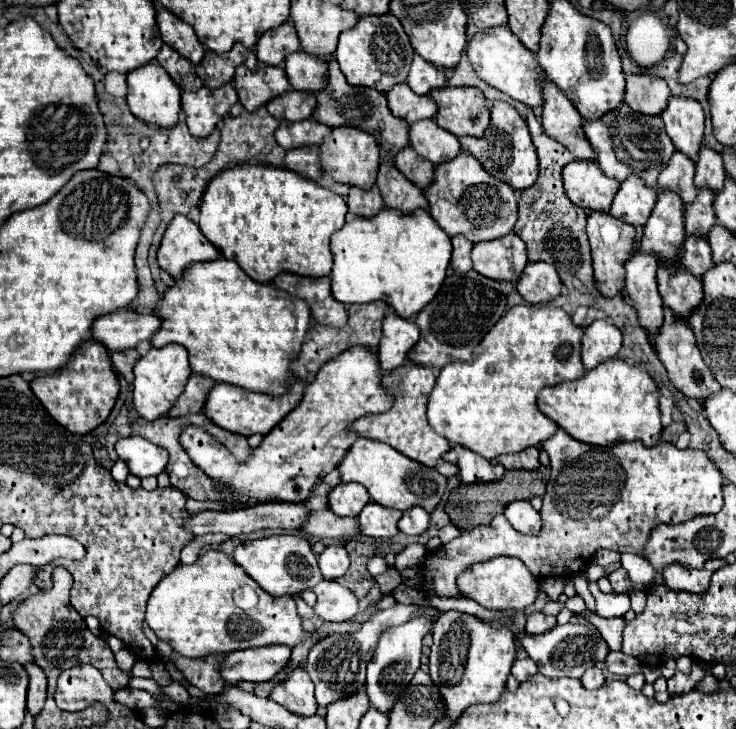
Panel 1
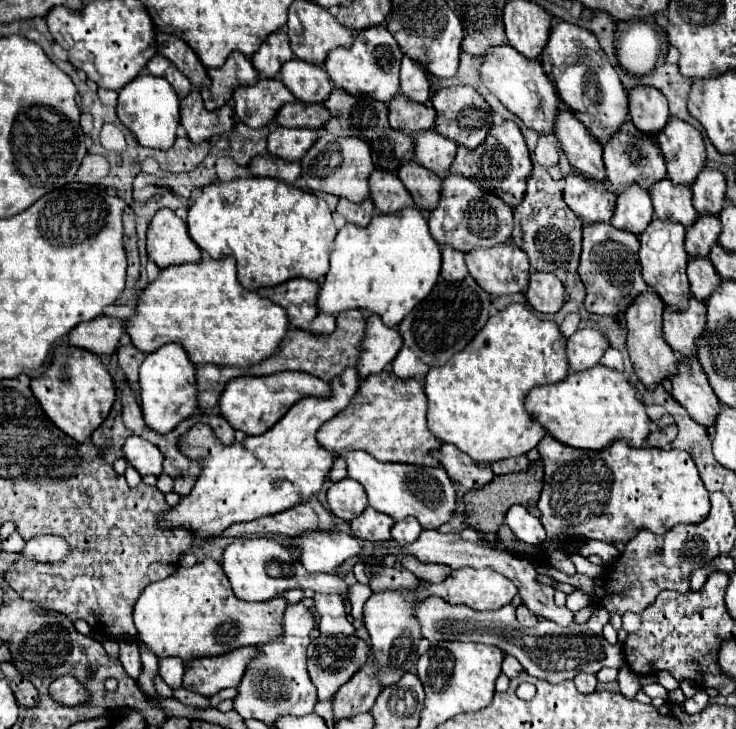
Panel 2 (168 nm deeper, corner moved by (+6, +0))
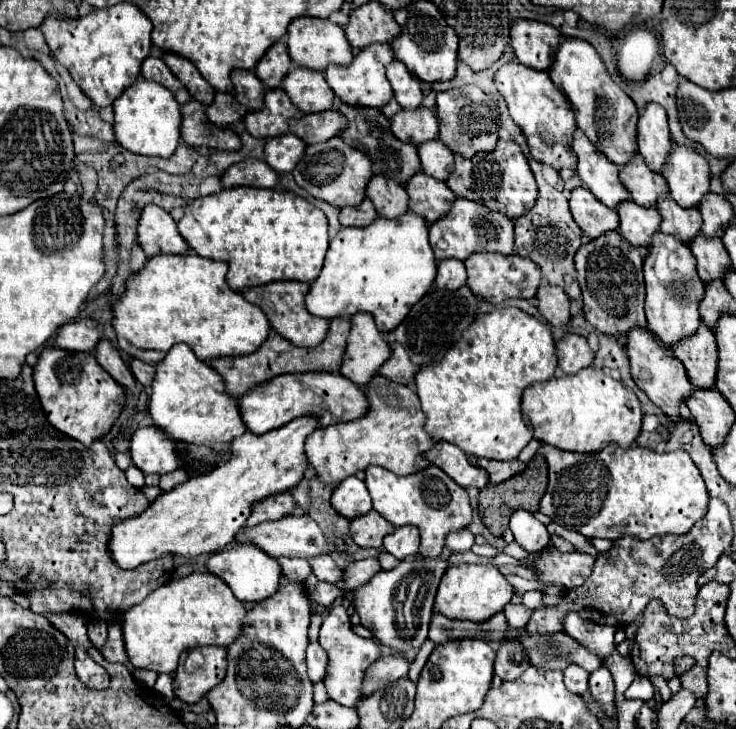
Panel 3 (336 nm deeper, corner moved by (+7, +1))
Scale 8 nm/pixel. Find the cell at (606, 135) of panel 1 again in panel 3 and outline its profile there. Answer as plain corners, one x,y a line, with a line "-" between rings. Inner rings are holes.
639,151
619,169
619,179
631,193
631,199
643,207
655,207
659,197
669,197
669,185
661,173
651,171

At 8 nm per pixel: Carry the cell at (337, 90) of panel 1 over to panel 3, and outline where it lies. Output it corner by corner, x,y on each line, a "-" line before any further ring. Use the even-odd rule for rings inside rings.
339,101
335,109
341,115
345,115
345,119
347,119
347,127
345,127
345,131
341,131
341,137
345,139
345,143
353,145
355,149
365,151
365,155
369,157
369,161
373,165
375,175
385,175
385,177
389,177
389,179
403,185
405,181
409,181
411,175
415,175
421,169
417,147
415,145
405,145
403,141
399,141
391,133
389,119
381,113
381,109
353,107
353,105
345,105
343,101

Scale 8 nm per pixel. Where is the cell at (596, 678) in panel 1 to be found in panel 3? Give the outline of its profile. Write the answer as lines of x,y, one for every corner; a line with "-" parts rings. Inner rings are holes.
569,665
565,671
565,687
573,693
583,695
589,689
589,673
577,665

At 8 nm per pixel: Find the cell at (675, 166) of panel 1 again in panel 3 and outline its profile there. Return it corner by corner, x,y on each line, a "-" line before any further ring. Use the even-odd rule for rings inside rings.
673,199
657,201
657,211
661,213
659,231
667,235
677,235
681,241
689,243
701,231
701,213
697,207
681,207

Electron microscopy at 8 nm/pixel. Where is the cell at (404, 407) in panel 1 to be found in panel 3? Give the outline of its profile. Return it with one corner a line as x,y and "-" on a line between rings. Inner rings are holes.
377,373
369,381
365,395
369,409
363,417
317,427
305,441
307,459
323,483
339,483
369,465
381,465
397,475
417,473
429,465
425,453
435,445
435,441
423,429
425,413
421,411
417,393
411,387
393,383

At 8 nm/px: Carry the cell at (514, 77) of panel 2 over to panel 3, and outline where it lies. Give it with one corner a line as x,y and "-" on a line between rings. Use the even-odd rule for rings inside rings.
511,61
511,63
505,63
495,73
495,85
497,85
497,91
503,95
513,121
525,133
531,155
541,163
549,163
557,171
561,169
573,171
577,165
577,159
571,153
571,137
577,127
573,109
567,97
553,85
553,81
549,81
547,71
527,69
525,65

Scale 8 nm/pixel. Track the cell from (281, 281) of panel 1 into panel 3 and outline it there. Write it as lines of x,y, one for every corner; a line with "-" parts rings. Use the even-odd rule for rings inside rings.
275,281
275,283
267,283
267,285
261,285
261,287
251,287
251,289
245,289
243,291
243,297
255,305
259,305
273,329
289,339
291,343
299,345
299,347
313,347
313,345
319,345
323,339
325,339
325,333
329,331
329,321
327,319
321,319
321,317
315,317
311,315
307,309
305,309
305,295
309,291
309,283
297,283
297,281

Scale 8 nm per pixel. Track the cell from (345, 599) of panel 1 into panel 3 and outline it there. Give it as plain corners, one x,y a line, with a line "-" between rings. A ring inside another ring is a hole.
333,605
331,611
327,613
327,617
323,619
319,643
329,655
329,667
327,667
329,671
325,677
325,687
327,687
329,697
341,705
355,707
355,703
361,697
361,681
363,681
365,669
381,657
377,641
375,639
363,639
357,633
353,633
347,609
343,605

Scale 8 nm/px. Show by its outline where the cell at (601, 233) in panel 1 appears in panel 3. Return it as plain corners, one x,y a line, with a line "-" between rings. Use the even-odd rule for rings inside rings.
617,231
603,233
597,239
581,245
575,253
575,267
583,291
583,313
587,321
601,333
617,335
627,333
631,327
645,327
645,285
643,285
643,259
645,247
629,245

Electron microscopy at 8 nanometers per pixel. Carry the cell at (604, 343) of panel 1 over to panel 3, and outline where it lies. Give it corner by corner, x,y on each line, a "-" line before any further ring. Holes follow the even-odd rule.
567,333
561,341
557,341
557,359
563,373
577,373
593,363
595,351
589,347
587,337

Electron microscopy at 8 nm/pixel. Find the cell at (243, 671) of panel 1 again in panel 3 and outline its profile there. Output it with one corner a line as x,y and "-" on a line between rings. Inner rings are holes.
195,647
191,651
185,651
179,657
179,667
173,677
175,695
187,703
199,701
209,693
209,689
217,687
225,679
225,667
227,667
227,647

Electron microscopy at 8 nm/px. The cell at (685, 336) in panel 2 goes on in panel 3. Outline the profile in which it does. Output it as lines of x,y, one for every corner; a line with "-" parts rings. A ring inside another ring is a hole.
701,321
693,337
683,337
673,343
673,355
685,365
693,387
713,389
717,371
717,343
713,331

